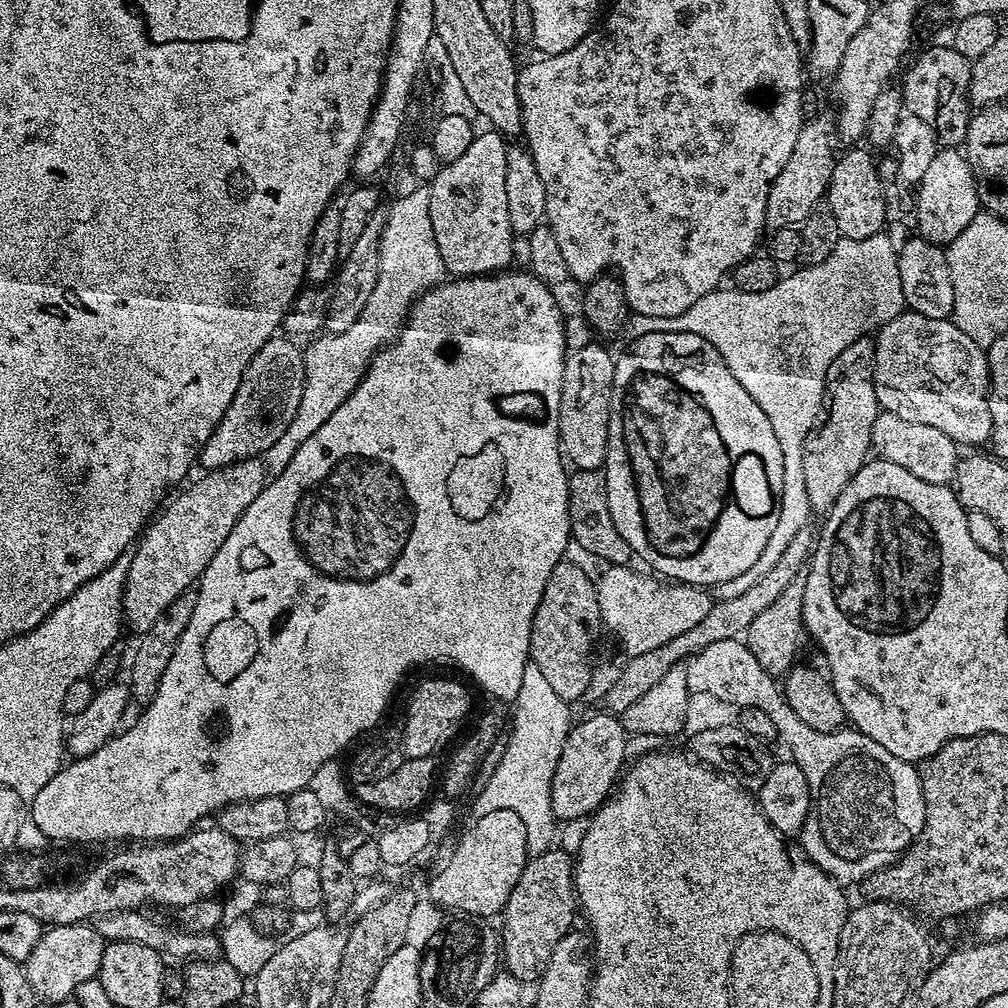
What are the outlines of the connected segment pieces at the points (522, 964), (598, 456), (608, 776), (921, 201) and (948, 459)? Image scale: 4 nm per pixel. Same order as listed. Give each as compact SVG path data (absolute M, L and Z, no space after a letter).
M560 846L535 853L527 861L502 911L502 964L506 971L521 982L539 981L550 954L554 954L554 946L558 946L560 939L573 931L572 919L575 916L577 919L573 857Z
M596 342L571 349L564 357L558 406L558 434L561 453L573 469L603 469L608 453L615 365L613 353L608 353Z
M607 710L599 711L585 720L577 719L568 730L550 790L552 812L557 821L583 821L591 817L608 799L625 767L628 736L621 717Z
M941 147L936 151L926 174L922 174L914 195L915 231L931 244L951 244L954 238L958 238L958 234L962 234L962 230L966 230L966 226L970 226L970 222L974 222L974 218L982 210L970 162L963 151L956 148Z
M882 410L874 418L872 452L879 459L902 466L902 470L910 470L910 474L914 474L914 478L922 478L922 482L948 484L956 475L958 445L942 434L942 430L922 426L922 422L906 422L906 418L898 418L898 414Z

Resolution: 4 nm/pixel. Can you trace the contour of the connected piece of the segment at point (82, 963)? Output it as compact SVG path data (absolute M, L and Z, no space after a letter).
M88 922L58 924L41 931L38 946L34 946L22 964L32 991L44 1002L69 999L75 988L82 987L87 980L97 979L105 943Z

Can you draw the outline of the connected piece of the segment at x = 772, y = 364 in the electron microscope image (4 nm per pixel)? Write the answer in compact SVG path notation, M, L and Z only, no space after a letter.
M887 234L862 238L861 240L846 240L841 238L836 249L825 258L821 264L810 264L801 267L801 272L792 272L788 277L777 279L776 285L761 292L738 292L735 290L717 290L698 298L690 310L678 314L674 318L654 318L653 316L633 315L630 320L633 333L645 336L651 332L689 332L698 334L698 338L706 338L718 354L730 366L730 374L742 382L746 394L762 406L762 414L770 418L770 426L774 426L774 435L778 437L778 446L782 446L782 494L778 522L774 526L774 534L770 534L770 542L766 542L766 550L758 554L758 562L750 566L738 578L730 578L730 582L715 585L716 600L738 598L748 587L754 586L770 566L782 556L782 550L790 546L794 534L807 527L808 516L813 515L810 498L806 498L806 482L802 475L802 442L806 442L806 434L814 426L816 417L820 415L824 379L826 370L842 350L859 336L869 331L868 323L879 326L890 322L906 305L902 294L902 278L898 274L897 245Z

